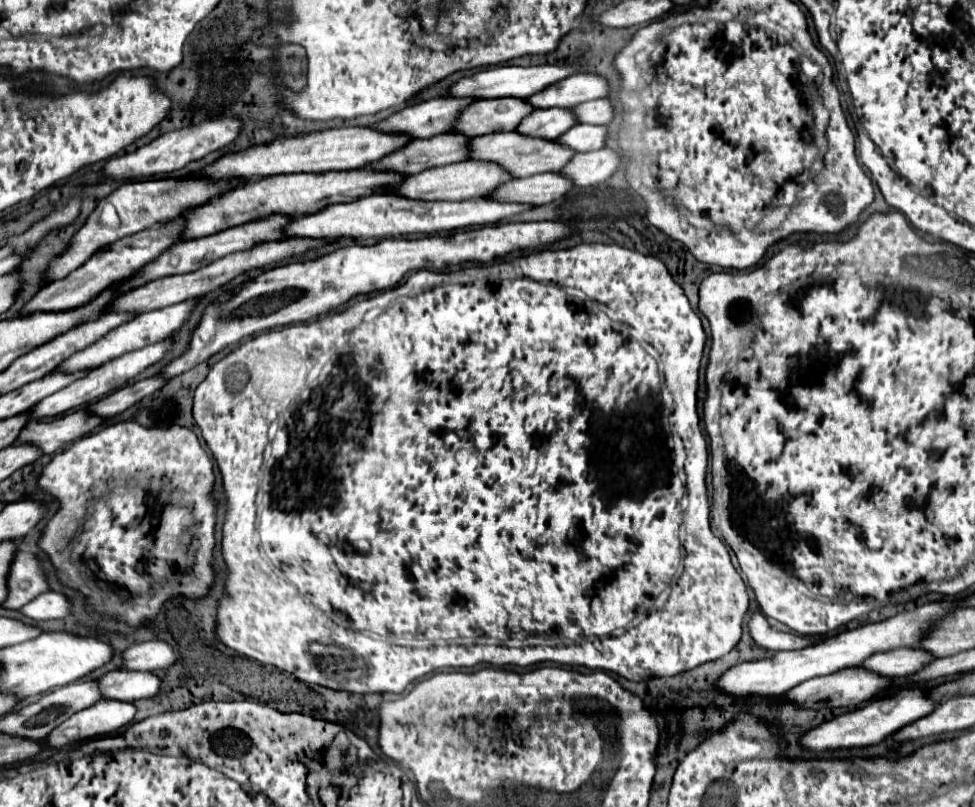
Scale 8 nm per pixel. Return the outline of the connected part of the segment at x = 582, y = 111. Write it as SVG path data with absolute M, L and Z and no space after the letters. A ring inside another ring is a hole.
M597 99L587 101L575 107L575 115L579 123L591 123L591 125L607 125L615 119L615 105L611 99Z

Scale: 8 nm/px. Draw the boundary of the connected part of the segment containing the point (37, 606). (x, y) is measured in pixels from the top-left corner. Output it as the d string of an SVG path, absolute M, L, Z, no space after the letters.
M47 591L39 597L35 597L31 603L27 603L21 613L35 619L35 621L47 621L47 619L63 619L71 613L71 599L63 593Z

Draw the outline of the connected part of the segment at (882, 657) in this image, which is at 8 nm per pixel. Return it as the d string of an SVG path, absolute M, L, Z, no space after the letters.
M893 649L887 653L871 655L861 667L881 673L881 675L897 675L897 677L911 677L919 667L927 667L931 659L937 659L929 655L929 651L923 649Z

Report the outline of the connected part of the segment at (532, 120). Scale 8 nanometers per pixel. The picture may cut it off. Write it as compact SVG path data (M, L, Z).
M553 107L553 109L537 109L535 113L531 113L529 117L525 117L517 131L523 133L523 135L531 135L531 137L543 137L543 139L559 139L559 135L563 135L565 131L569 131L575 123L575 115L573 115L573 109L559 109L559 107Z

